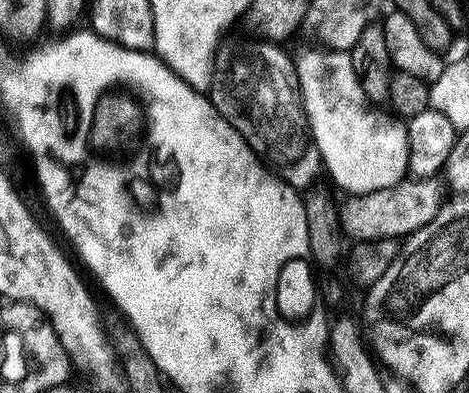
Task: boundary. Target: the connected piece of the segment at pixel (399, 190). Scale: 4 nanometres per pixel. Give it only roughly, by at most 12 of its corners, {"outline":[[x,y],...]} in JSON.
{"outline":[[406,178],[353,194],[339,213],[359,242],[403,238],[431,222],[442,181]]}

